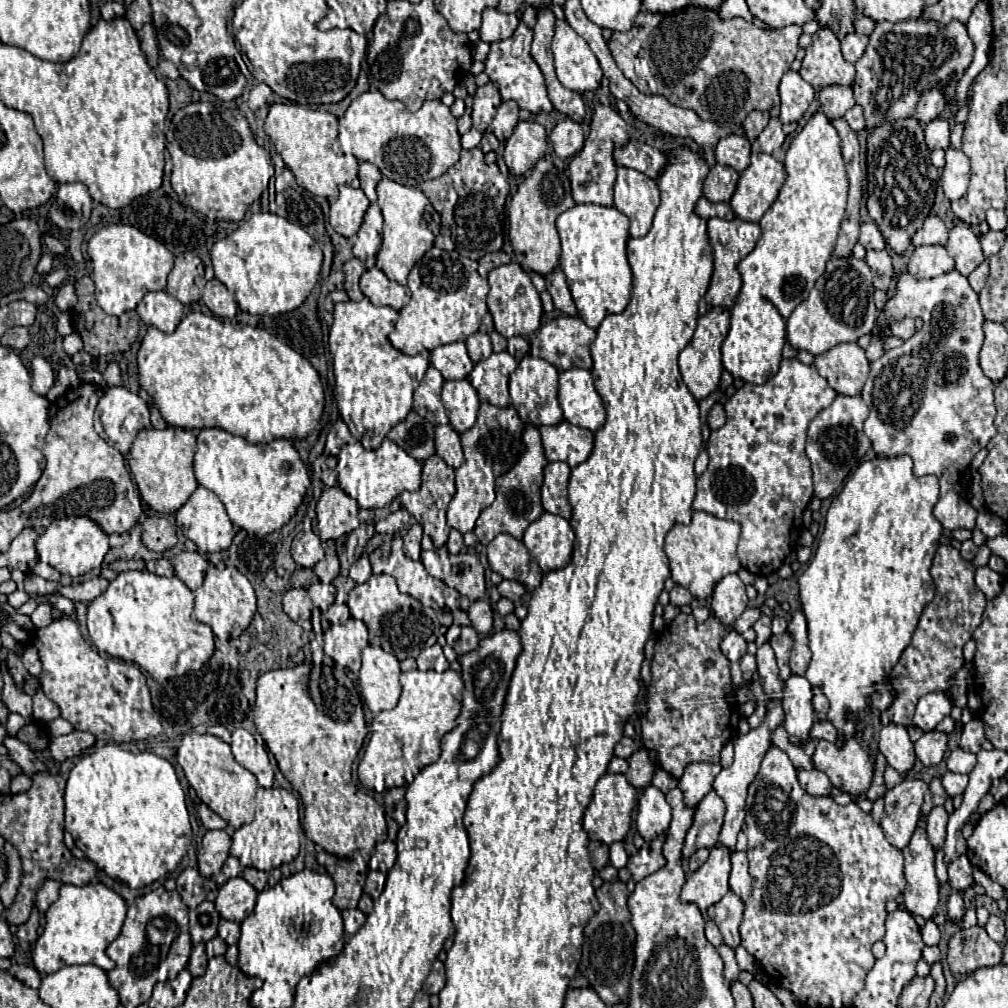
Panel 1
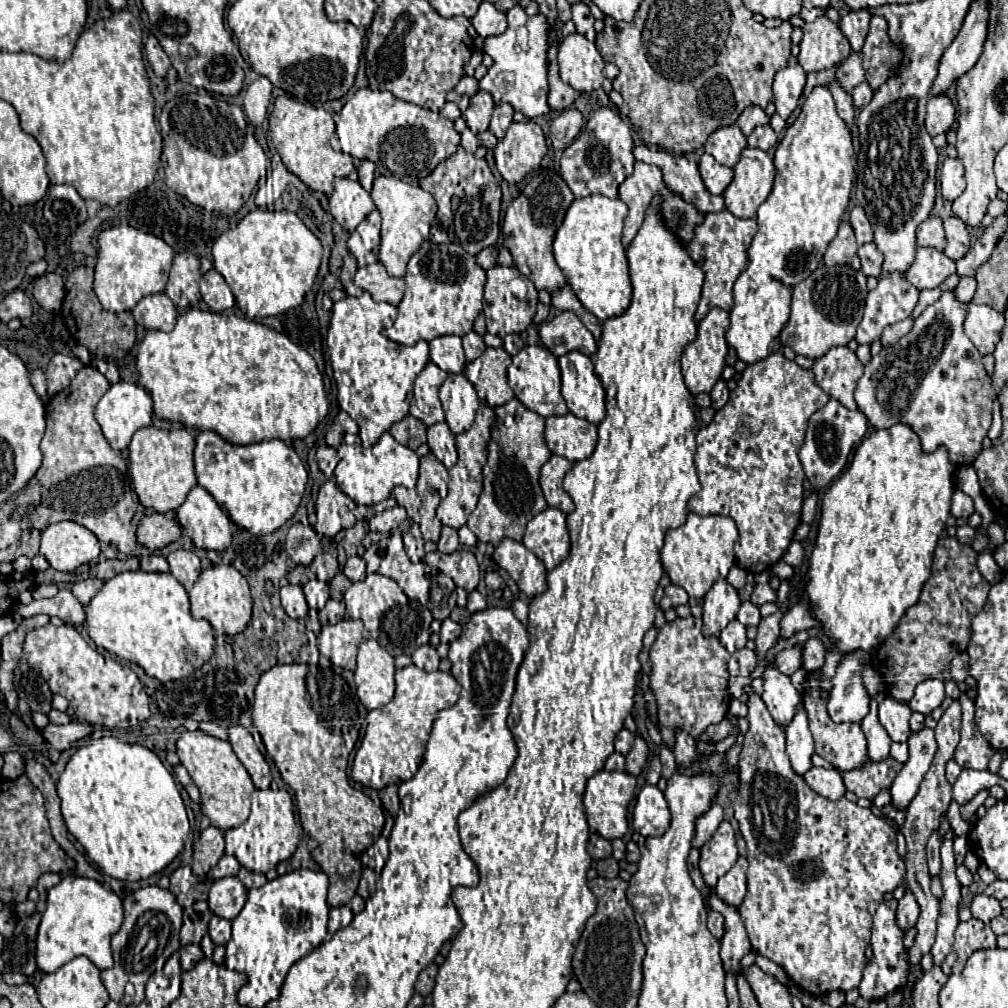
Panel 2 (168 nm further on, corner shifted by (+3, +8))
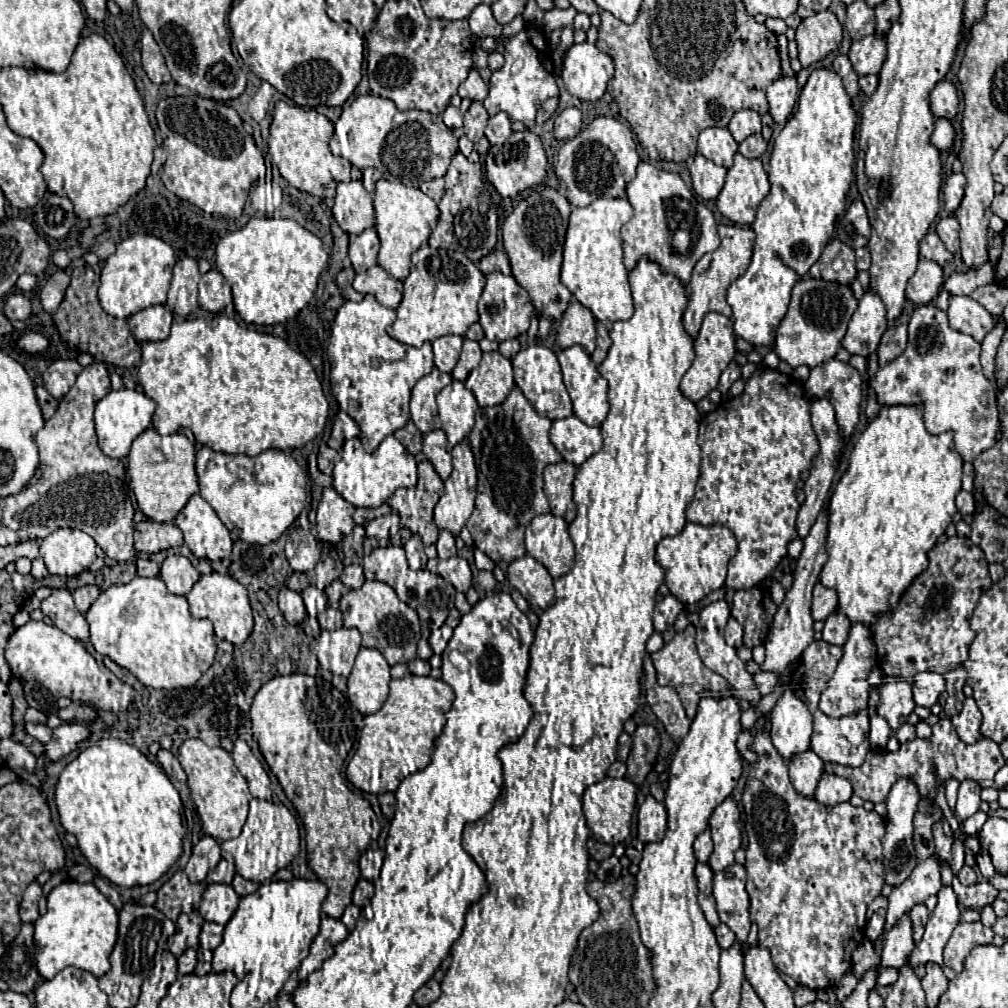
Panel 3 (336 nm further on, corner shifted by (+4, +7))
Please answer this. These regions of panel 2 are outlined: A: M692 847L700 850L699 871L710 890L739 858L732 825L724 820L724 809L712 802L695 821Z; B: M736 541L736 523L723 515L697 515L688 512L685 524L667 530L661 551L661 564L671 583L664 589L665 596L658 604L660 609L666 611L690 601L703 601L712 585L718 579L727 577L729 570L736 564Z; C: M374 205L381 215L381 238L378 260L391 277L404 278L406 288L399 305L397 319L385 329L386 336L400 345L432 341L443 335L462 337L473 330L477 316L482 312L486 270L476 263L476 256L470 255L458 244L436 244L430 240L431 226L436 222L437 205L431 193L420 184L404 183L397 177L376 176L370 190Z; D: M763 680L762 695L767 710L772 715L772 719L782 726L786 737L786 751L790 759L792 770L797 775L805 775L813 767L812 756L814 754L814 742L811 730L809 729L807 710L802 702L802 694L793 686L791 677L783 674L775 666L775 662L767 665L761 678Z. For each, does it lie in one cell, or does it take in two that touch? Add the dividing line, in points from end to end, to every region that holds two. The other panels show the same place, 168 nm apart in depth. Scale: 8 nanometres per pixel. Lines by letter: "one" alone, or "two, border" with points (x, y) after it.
A: two, border (723, 819), (700, 847), (700, 850)
B: two, border (671, 583), (678, 584), (687, 593), (689, 601)
C: two, border (429, 240), (426, 239), (408, 259), (404, 277)
D: two, border (801, 701), (797, 704), (790, 720), (782, 726)

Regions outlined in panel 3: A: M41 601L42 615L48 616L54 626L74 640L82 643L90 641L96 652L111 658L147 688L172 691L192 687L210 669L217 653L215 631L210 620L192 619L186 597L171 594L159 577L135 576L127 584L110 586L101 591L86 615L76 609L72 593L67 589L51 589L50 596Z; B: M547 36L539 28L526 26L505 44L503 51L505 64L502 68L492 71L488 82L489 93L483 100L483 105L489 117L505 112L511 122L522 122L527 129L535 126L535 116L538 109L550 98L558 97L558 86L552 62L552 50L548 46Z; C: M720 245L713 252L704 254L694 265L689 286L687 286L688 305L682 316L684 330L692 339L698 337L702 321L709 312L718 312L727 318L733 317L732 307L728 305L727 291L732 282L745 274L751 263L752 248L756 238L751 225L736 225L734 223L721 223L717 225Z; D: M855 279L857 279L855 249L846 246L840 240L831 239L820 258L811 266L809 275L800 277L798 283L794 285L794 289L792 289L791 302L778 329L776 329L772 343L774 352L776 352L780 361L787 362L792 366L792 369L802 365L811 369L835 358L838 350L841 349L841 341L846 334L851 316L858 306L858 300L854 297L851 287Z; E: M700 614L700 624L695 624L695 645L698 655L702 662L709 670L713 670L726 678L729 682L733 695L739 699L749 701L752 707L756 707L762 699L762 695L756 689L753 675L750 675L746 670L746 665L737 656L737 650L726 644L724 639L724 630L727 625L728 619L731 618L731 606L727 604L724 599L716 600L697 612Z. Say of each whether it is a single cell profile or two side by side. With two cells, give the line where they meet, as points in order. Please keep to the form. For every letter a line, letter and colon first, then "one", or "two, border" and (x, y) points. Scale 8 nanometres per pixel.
A: two, border (85, 615), (85, 621), (88, 624), (89, 640)
B: one
C: one
D: two, border (809, 275), (826, 281), (850, 285)
E: one

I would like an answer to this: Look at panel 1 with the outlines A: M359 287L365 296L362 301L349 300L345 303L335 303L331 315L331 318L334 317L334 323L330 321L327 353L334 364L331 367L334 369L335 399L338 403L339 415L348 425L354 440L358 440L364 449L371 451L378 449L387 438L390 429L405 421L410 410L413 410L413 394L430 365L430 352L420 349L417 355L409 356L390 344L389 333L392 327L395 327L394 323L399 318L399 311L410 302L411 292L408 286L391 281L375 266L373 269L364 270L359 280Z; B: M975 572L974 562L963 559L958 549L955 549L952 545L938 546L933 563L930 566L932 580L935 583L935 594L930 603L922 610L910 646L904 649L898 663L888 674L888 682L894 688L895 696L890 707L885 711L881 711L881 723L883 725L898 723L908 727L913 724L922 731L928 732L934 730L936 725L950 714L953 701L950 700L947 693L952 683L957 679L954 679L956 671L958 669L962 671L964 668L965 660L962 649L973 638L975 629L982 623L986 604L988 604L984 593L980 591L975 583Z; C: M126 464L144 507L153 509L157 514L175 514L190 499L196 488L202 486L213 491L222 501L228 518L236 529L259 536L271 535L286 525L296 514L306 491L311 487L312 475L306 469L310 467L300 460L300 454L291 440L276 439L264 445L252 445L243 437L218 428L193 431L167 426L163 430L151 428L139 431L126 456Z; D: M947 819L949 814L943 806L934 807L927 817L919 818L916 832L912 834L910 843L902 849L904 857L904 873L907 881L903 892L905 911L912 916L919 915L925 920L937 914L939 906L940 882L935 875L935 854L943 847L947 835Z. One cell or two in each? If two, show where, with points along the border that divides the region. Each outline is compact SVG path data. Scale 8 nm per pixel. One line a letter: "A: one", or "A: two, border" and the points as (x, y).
A: two, border (365, 298), (367, 297), (376, 305), (391, 306), (398, 312)
B: two, border (946, 693), (932, 691), (924, 694), (914, 707), (911, 723)
C: two, border (196, 431), (196, 447), (193, 454), (192, 467), (195, 480), (199, 485)
D: two, border (926, 817), (925, 833), (935, 853)

